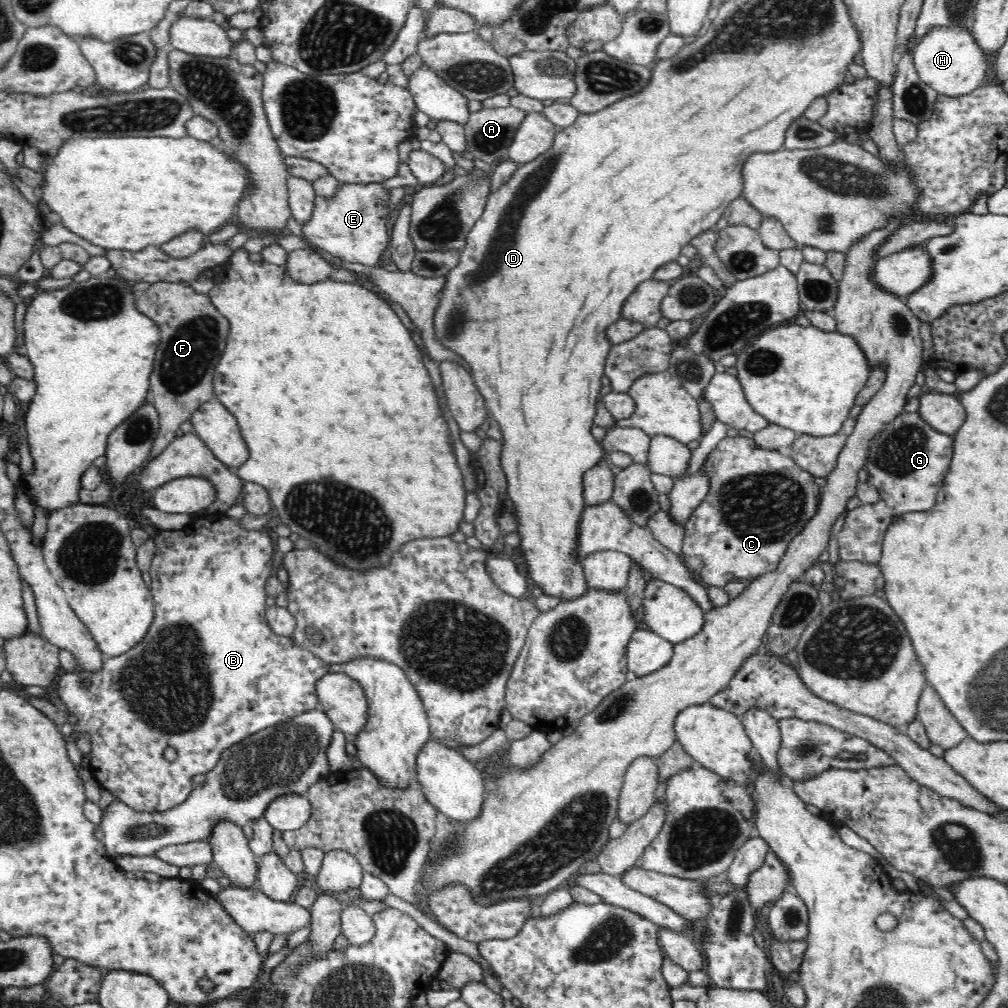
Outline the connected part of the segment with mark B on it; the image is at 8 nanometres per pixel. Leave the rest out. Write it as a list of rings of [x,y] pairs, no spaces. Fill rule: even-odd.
[[[226,515],[226,522],[208,522],[208,528],[202,524],[188,522],[184,528],[164,529],[164,532],[160,532],[154,542],[158,546],[158,554],[151,557],[149,576],[152,576],[150,590],[152,590],[155,614],[144,640],[140,640],[138,644],[134,644],[134,648],[130,648],[128,652],[120,656],[104,657],[102,668],[98,672],[91,673],[79,669],[70,673],[65,672],[58,680],[58,688],[56,688],[58,698],[62,699],[69,713],[78,720],[75,731],[85,732],[90,738],[91,754],[85,763],[93,778],[99,782],[101,787],[110,791],[119,801],[126,803],[133,810],[150,813],[165,812],[184,802],[194,788],[192,778],[196,774],[206,775],[210,768],[214,768],[214,764],[218,764],[219,753],[223,749],[230,748],[232,744],[238,744],[240,740],[244,740],[246,736],[254,732],[260,732],[264,728],[273,728],[308,710],[320,708],[318,695],[314,692],[314,684],[318,682],[320,676],[330,671],[329,665],[322,659],[300,647],[290,636],[278,636],[268,624],[268,619],[265,617],[268,596],[266,584],[272,574],[272,564],[274,564],[274,544],[272,544],[272,539],[268,538],[266,530],[262,532],[240,530],[236,519],[230,520]],[[84,681],[89,681],[89,687],[82,685]],[[166,748],[176,749],[175,762],[167,762],[163,757],[163,750]]]

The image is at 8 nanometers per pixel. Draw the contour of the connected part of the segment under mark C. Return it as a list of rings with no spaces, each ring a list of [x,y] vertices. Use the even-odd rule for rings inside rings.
[[[724,436],[722,440],[714,446],[714,450],[706,456],[706,460],[703,462],[700,472],[703,476],[707,476],[710,479],[710,490],[706,494],[706,498],[700,502],[698,508],[692,514],[691,518],[684,523],[683,536],[682,536],[682,554],[684,554],[684,560],[688,566],[696,566],[696,572],[700,574],[700,578],[708,586],[724,587],[728,582],[736,582],[740,580],[754,580],[756,576],[764,576],[766,572],[774,572],[778,568],[779,557],[786,552],[786,544],[803,528],[803,525],[810,520],[810,516],[814,516],[814,512],[818,512],[818,484],[814,482],[814,476],[810,475],[806,470],[799,468],[795,464],[795,460],[790,458],[788,452],[766,450],[760,445],[756,444],[754,439],[747,437],[737,436],[729,437]]]

